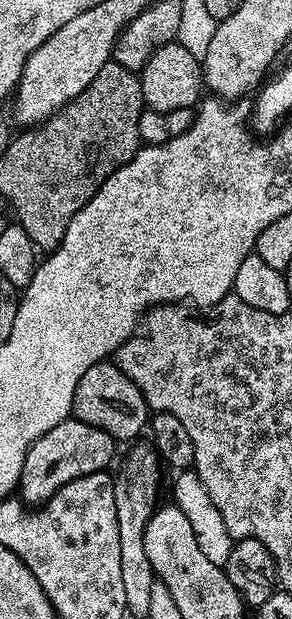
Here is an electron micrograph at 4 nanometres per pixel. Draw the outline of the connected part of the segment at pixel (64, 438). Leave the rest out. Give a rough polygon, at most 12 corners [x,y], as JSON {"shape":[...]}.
{"shape":[[71,416],[38,436],[18,483],[43,504],[109,469],[118,443]]}

